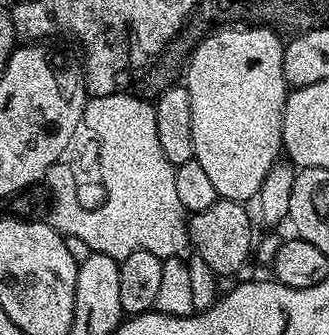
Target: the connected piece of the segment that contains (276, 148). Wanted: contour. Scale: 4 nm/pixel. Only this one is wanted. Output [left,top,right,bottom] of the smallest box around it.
[184,28,288,203]

